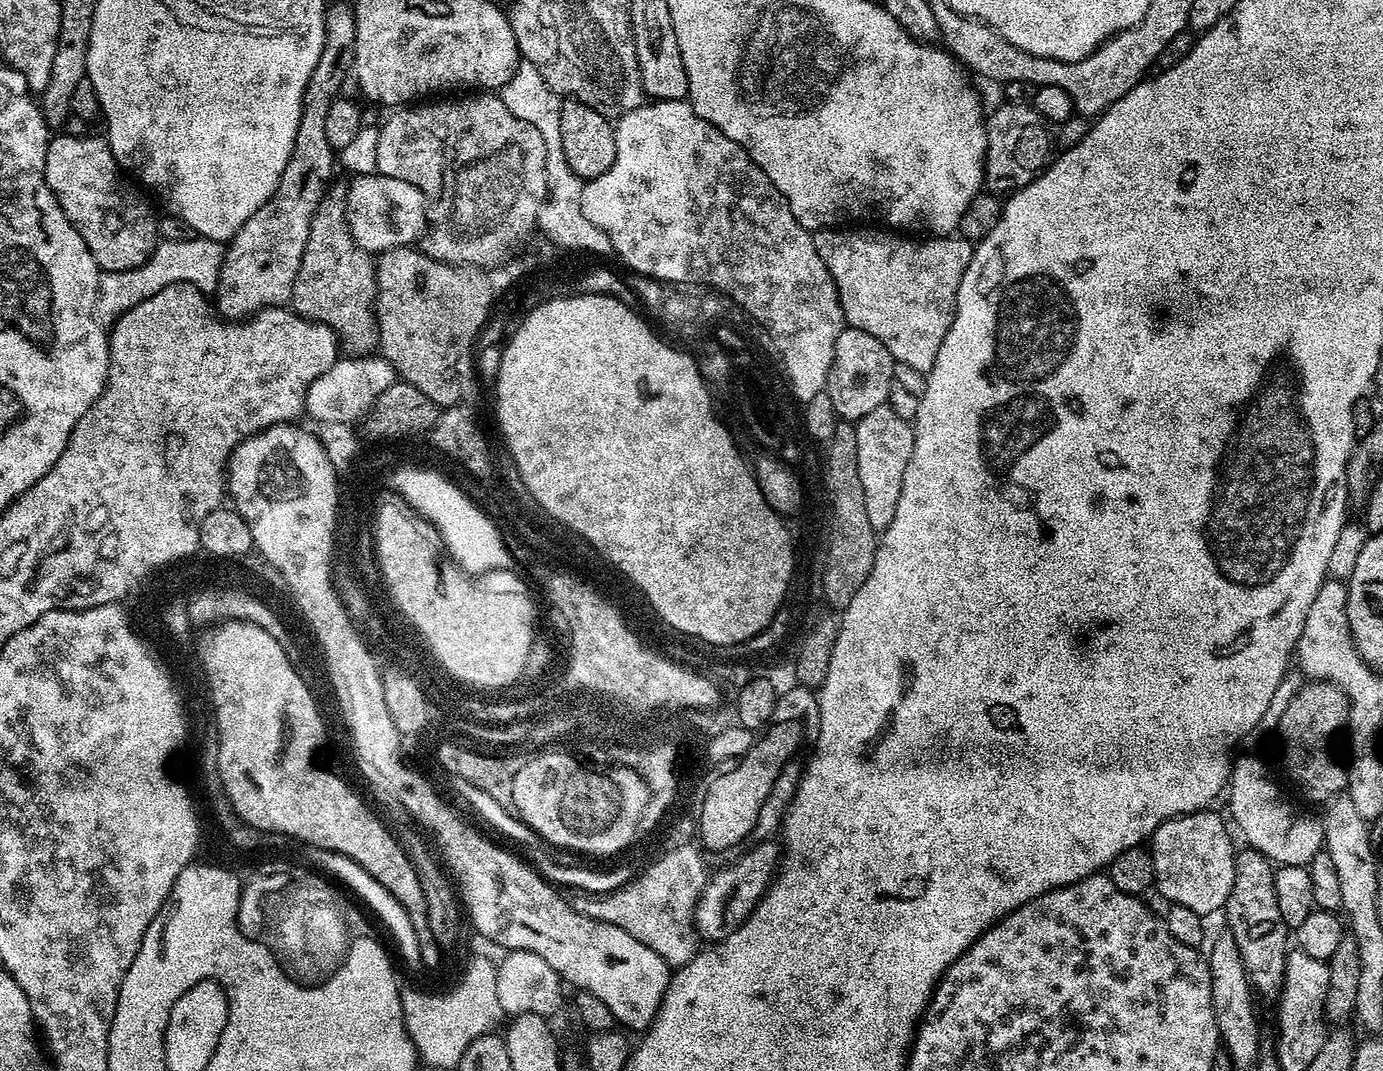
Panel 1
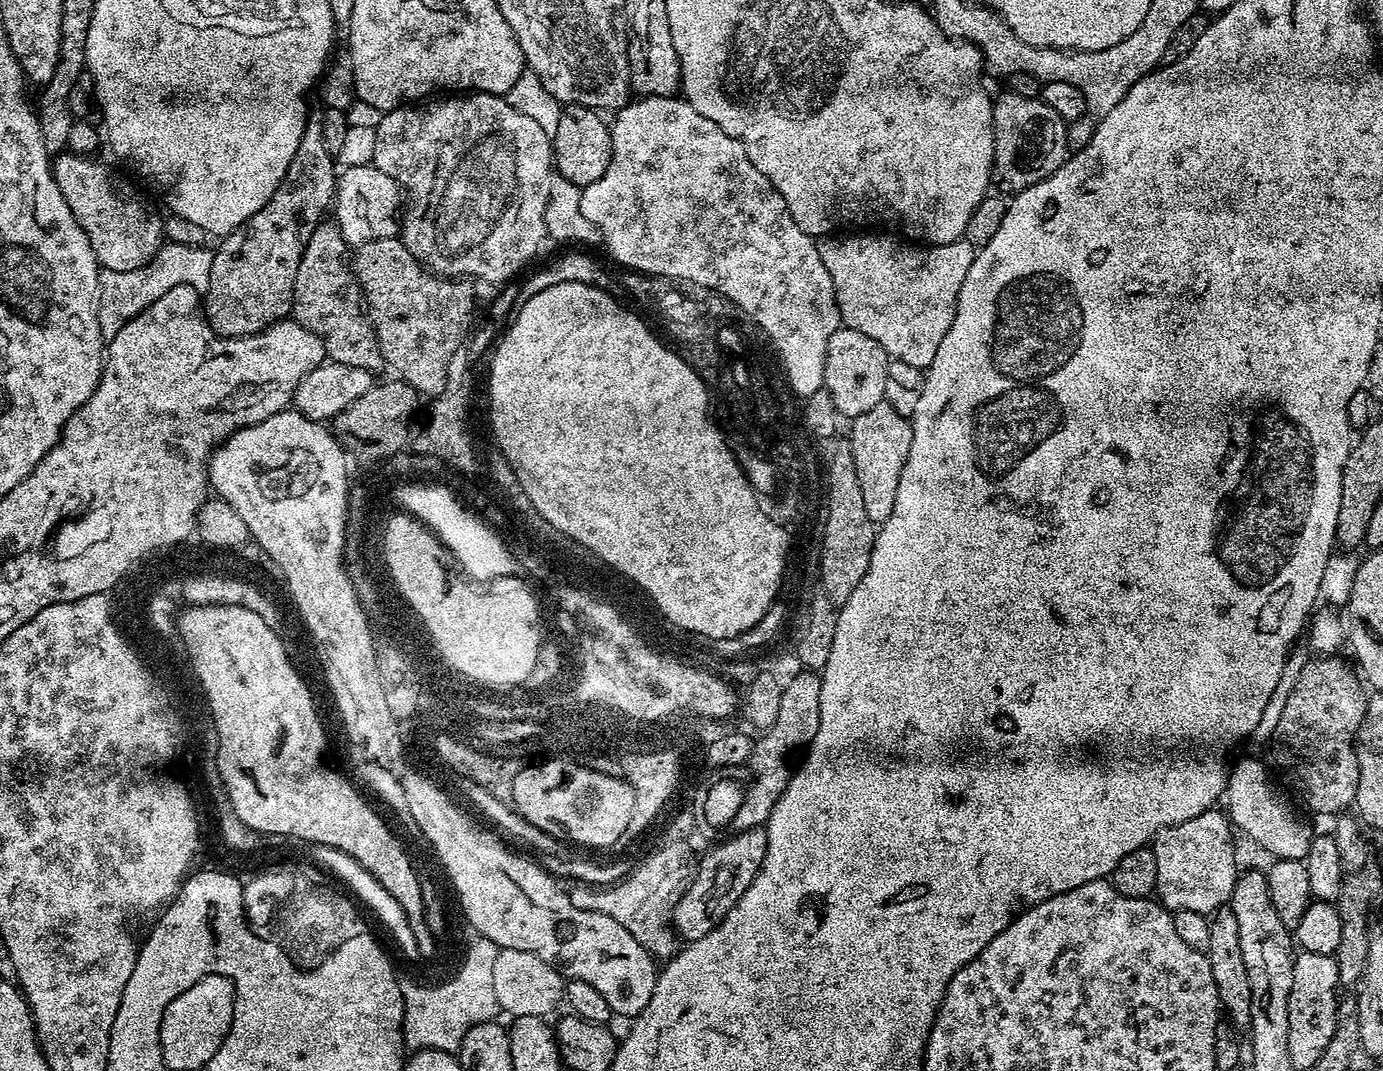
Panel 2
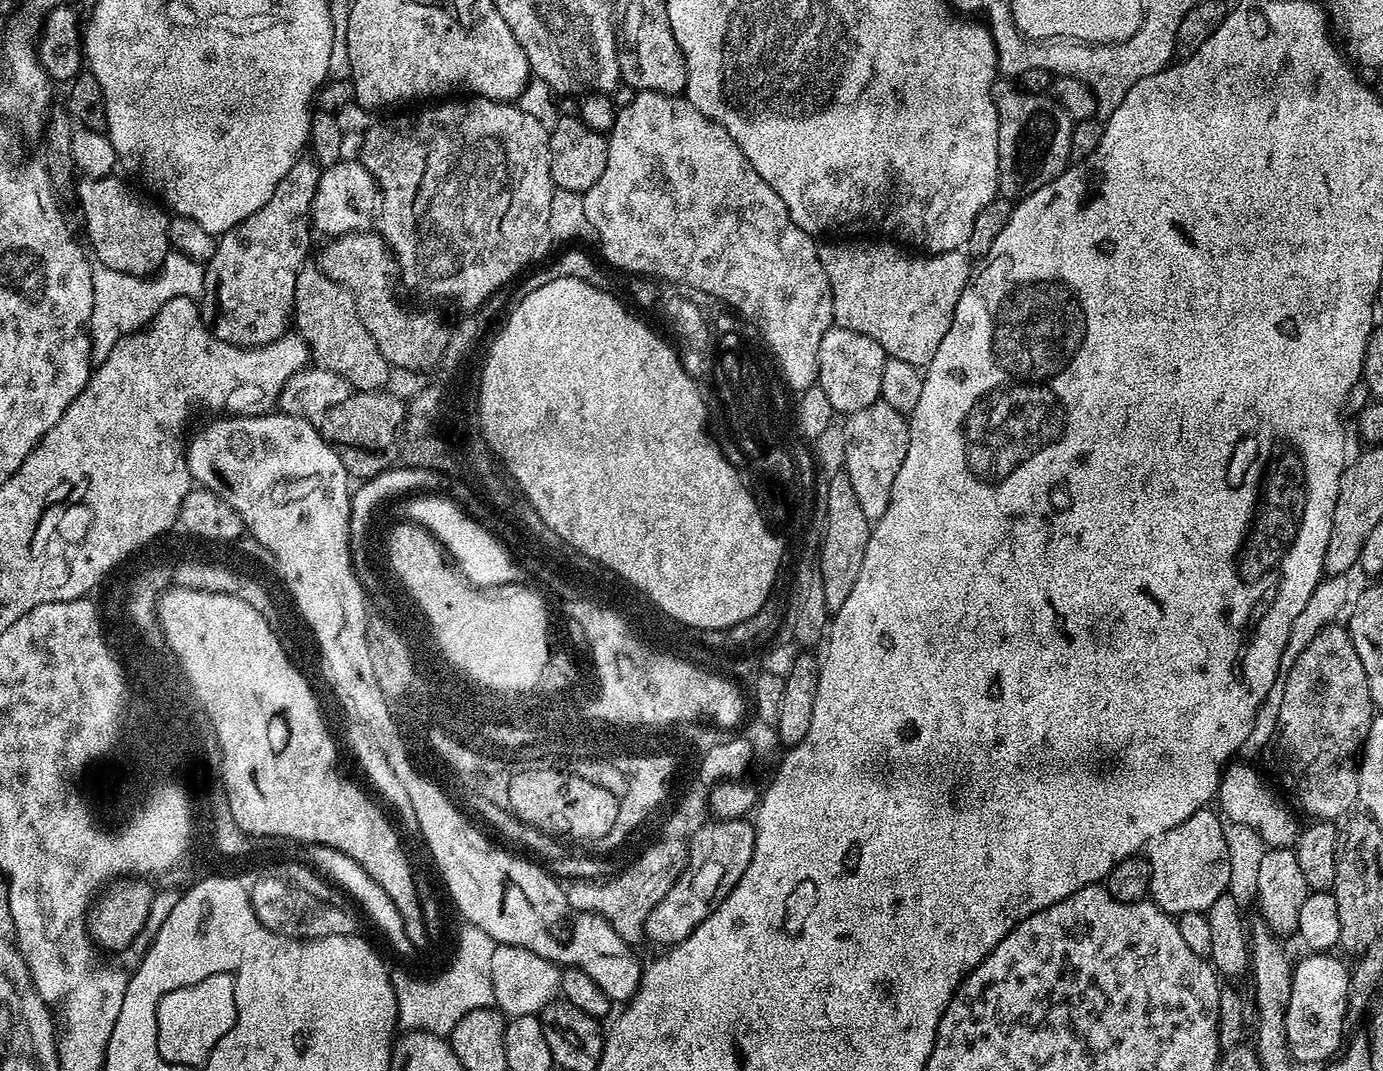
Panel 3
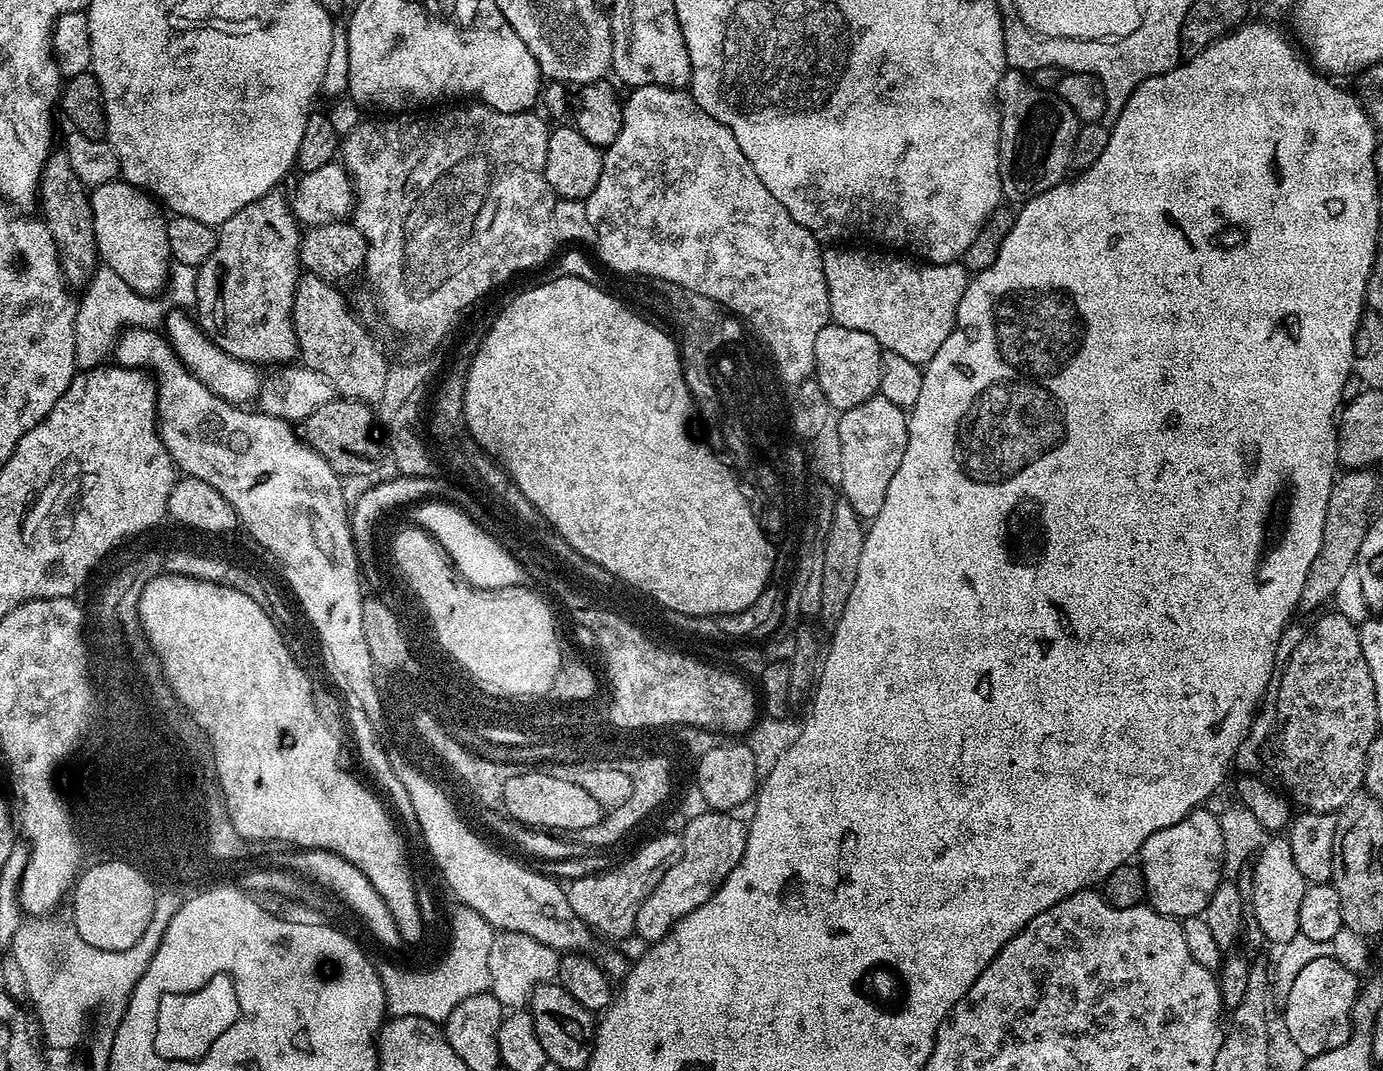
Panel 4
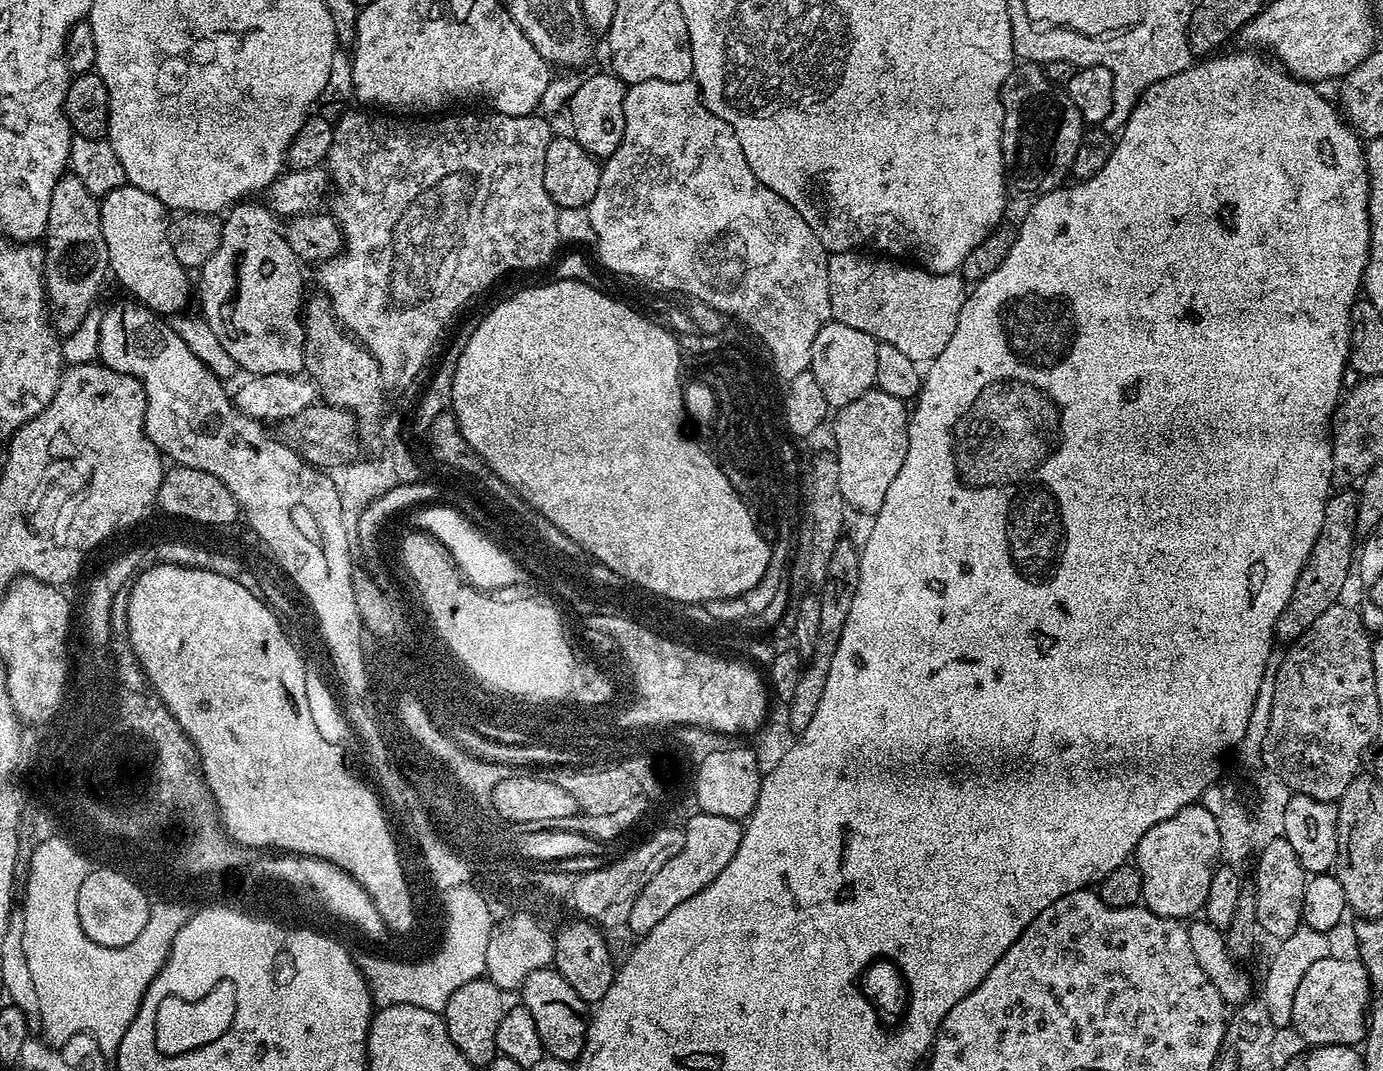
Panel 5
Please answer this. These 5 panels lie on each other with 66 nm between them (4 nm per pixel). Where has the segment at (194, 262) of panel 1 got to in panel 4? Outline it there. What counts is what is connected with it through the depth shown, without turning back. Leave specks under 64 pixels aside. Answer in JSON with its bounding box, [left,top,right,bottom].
[74,263,197,370]

